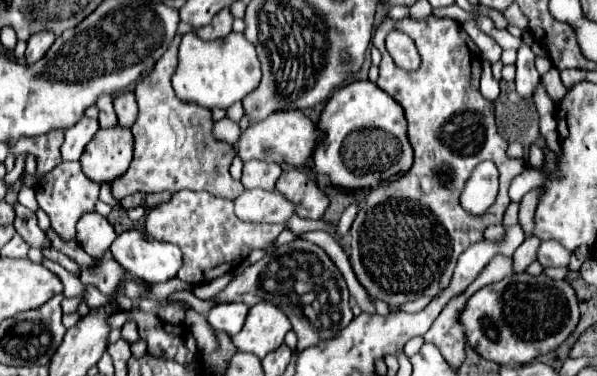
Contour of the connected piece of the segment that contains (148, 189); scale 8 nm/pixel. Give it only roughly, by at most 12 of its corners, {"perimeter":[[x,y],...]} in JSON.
{"perimeter":[[181,34],[135,86],[117,200],[183,188],[235,200],[233,144],[171,86]]}

